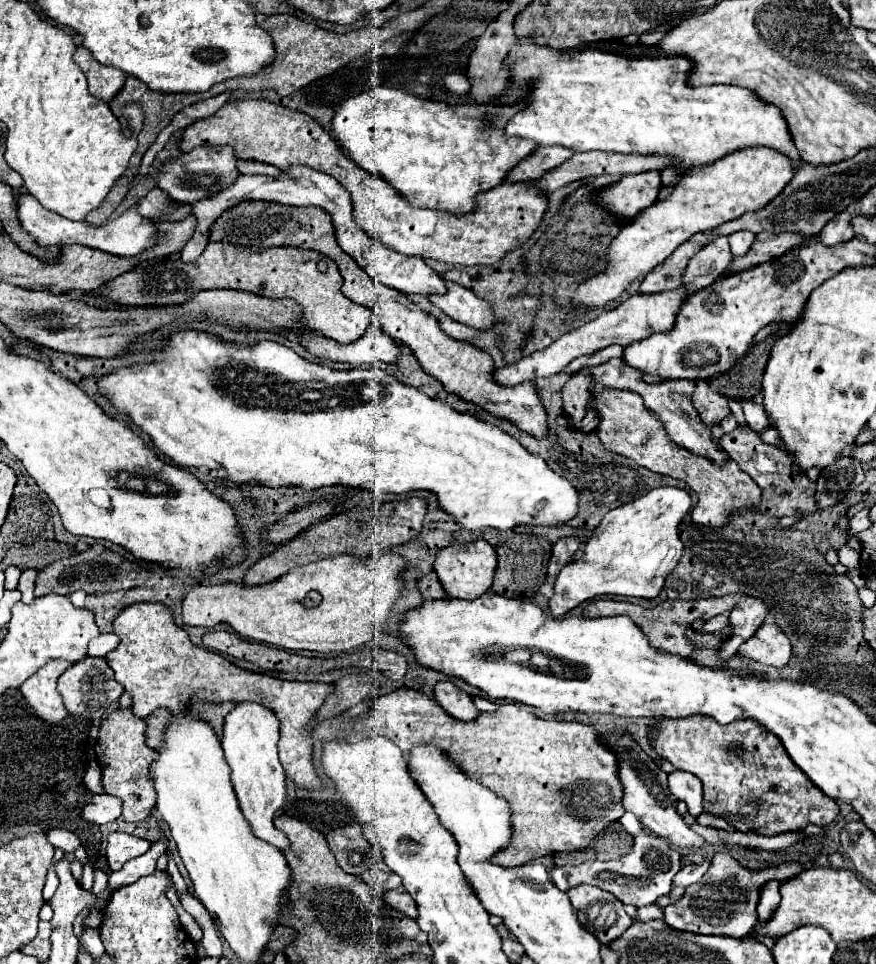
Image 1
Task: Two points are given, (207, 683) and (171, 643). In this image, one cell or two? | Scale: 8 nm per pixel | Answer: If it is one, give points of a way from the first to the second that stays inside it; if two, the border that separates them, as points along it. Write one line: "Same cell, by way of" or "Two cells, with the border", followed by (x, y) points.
Same cell, by way of (211, 679)

